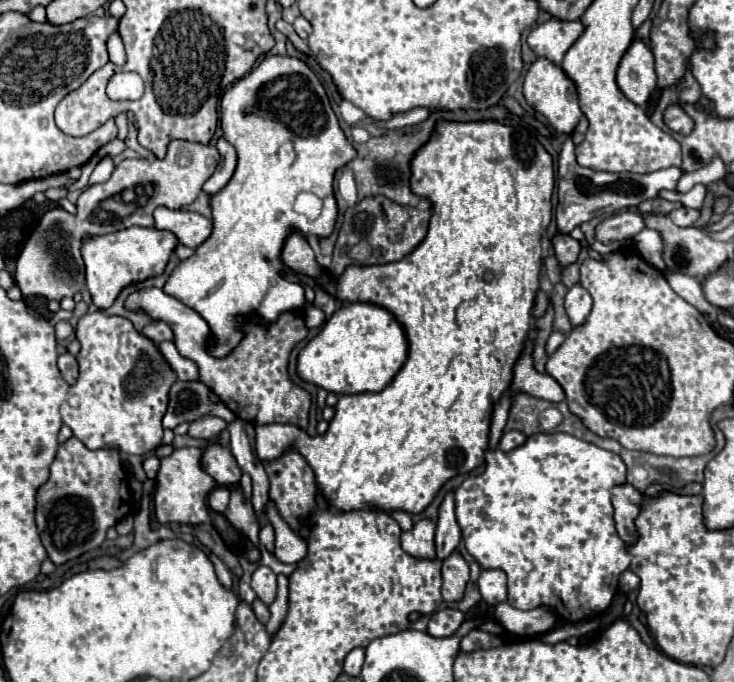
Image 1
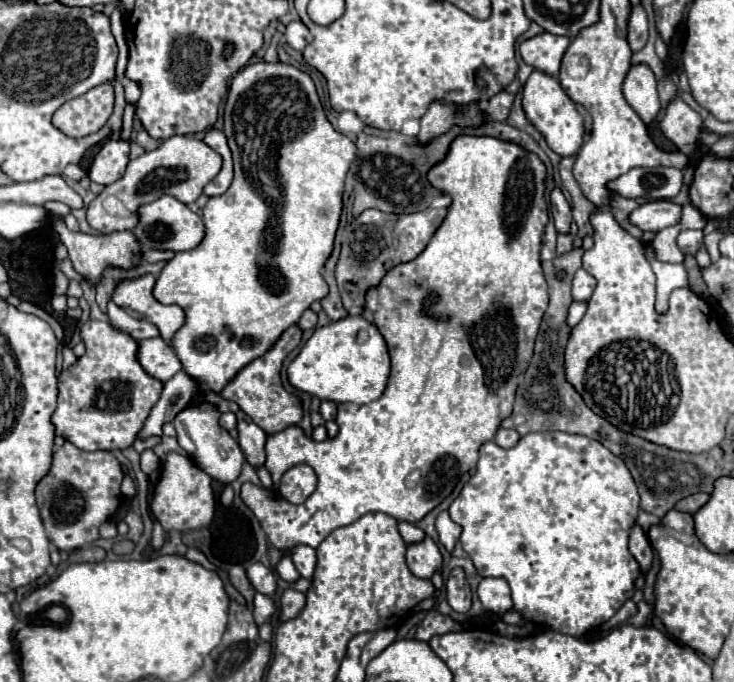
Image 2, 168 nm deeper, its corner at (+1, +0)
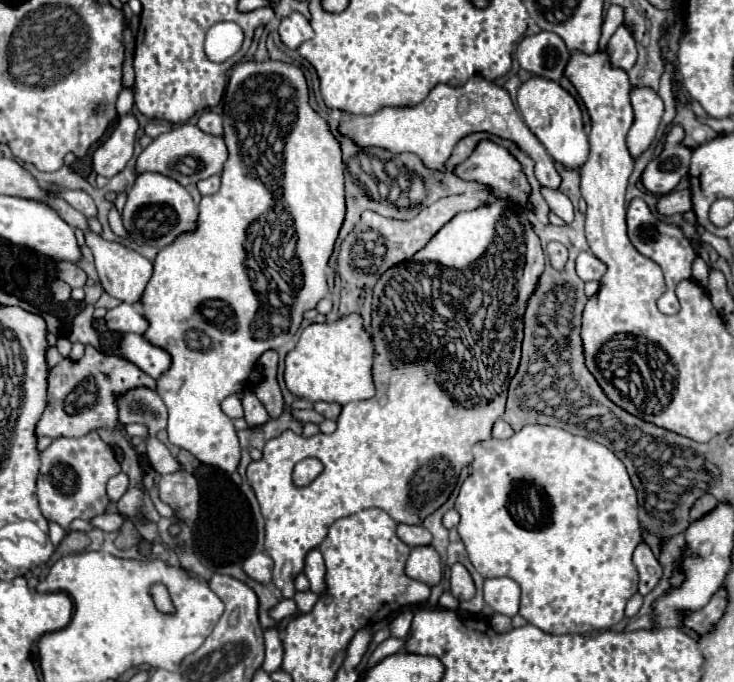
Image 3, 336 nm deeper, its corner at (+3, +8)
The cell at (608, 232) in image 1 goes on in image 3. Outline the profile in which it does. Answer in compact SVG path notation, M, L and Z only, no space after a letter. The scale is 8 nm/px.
M689 189L671 191L667 195L661 195L659 201L657 201L657 213L663 215L663 217L671 217L675 213L685 213L689 209L693 209Z

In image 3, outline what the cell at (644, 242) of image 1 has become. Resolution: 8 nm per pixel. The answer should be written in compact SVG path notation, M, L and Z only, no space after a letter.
M697 255L693 261L693 281L701 287L707 285L707 273L709 273L709 265Z

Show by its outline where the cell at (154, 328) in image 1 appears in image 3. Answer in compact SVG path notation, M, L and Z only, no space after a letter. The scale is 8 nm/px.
M121 303L115 309L109 309L105 315L107 327L111 331L119 331L119 333L145 333L149 323L145 319L145 315L139 311L139 307L129 305L129 303Z

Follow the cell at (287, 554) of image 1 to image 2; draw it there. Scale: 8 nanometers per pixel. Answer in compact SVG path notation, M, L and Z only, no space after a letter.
M299 545L295 549L291 549L291 559L297 567L297 571L301 573L301 577L305 579L313 579L313 571L317 565L317 557L315 557L315 549L307 547L307 545Z

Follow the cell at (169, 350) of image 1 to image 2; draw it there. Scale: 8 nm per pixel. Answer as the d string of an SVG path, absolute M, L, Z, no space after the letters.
M161 337L141 341L137 349L137 361L151 377L159 379L161 383L167 383L177 371L181 371L181 361Z

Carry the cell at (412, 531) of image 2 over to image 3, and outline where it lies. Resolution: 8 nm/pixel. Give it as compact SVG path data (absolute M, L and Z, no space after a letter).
M397 525L397 537L407 543L409 547L419 547L419 545L429 545L431 543L431 533L423 525Z

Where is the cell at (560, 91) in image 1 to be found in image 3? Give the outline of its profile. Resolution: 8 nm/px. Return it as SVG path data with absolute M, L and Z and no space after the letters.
M531 77L527 79L519 91L517 91L517 107L529 125L529 129L537 135L537 139L543 143L551 159L565 163L565 167L579 169L587 161L589 155L589 141L583 131L583 121L581 121L581 109L577 101L557 83L557 81L547 81L545 77Z

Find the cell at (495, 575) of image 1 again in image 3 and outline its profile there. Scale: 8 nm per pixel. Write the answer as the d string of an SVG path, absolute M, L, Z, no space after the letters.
M509 577L485 579L483 599L495 613L513 617L519 609L519 585Z

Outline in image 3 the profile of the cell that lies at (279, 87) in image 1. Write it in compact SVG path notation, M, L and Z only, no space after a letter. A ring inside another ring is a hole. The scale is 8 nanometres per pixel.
M267 59L261 63L245 61L245 63L235 65L231 71L231 77L229 77L225 99L223 99L223 129L225 129L223 139L225 139L229 157L225 161L225 169L221 175L221 189L215 195L207 195L201 199L197 231L179 235L177 241L173 241L171 245L167 245L165 249L159 251L157 259L153 261L153 277L145 287L141 305L143 305L145 317L149 321L149 329L145 331L145 337L153 345L165 349L173 359L169 371L157 379L157 393L161 395L161 399L165 401L165 405L169 409L169 425L167 425L169 441L173 445L193 453L201 463L217 467L225 473L233 473L241 459L241 447L239 447L239 439L237 439L233 421L221 411L221 401L237 391L243 391L243 385L245 385L247 377L251 375L251 369L253 369L251 365L255 363L255 359L267 349L279 349L281 345L285 345L297 333L297 329L303 321L303 313L307 309L315 309L315 305L329 293L325 271L327 271L327 261L333 253L337 233L339 233L343 217L345 217L345 197L343 197L345 169L343 169L343 161L341 161L341 141L333 135L333 131L329 129L329 123L323 117L319 117L313 111L313 107L309 105L309 89L307 89L303 71L289 63ZM253 285L261 285L261 293Z

